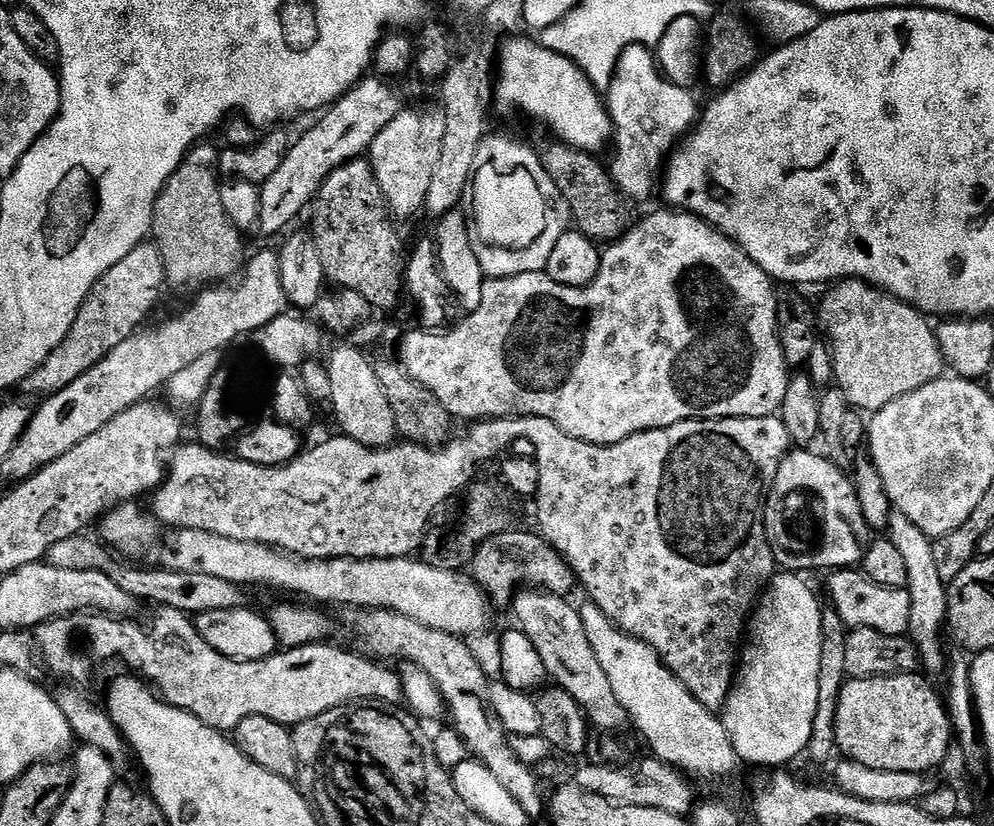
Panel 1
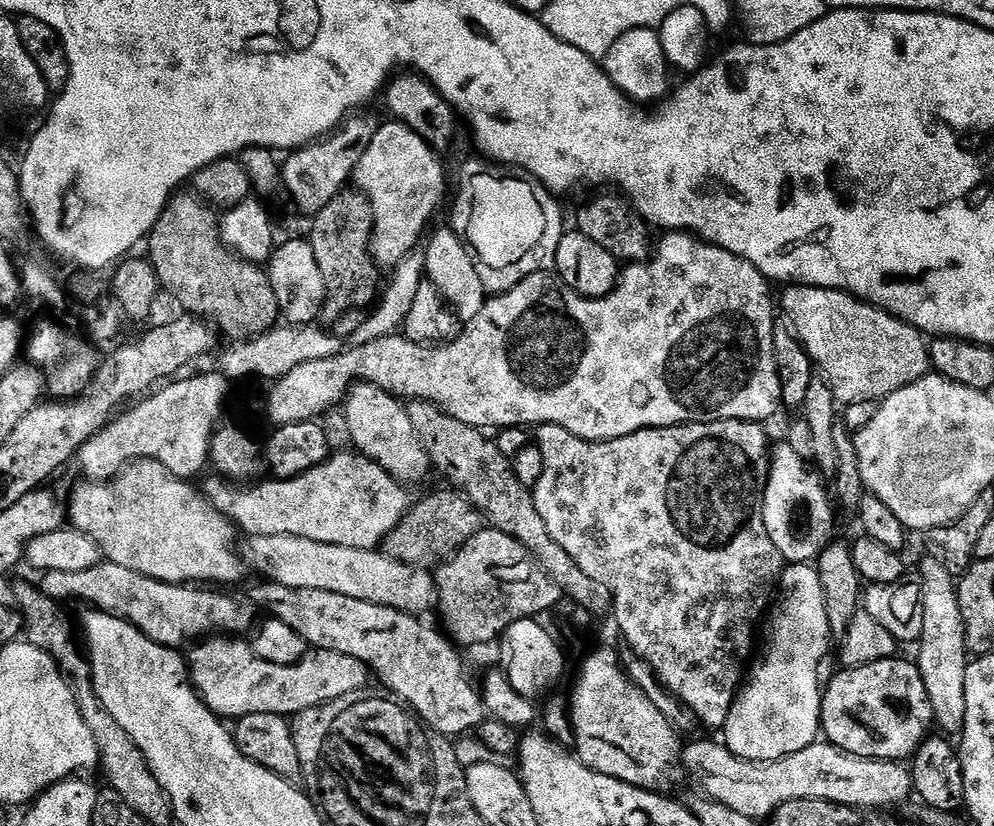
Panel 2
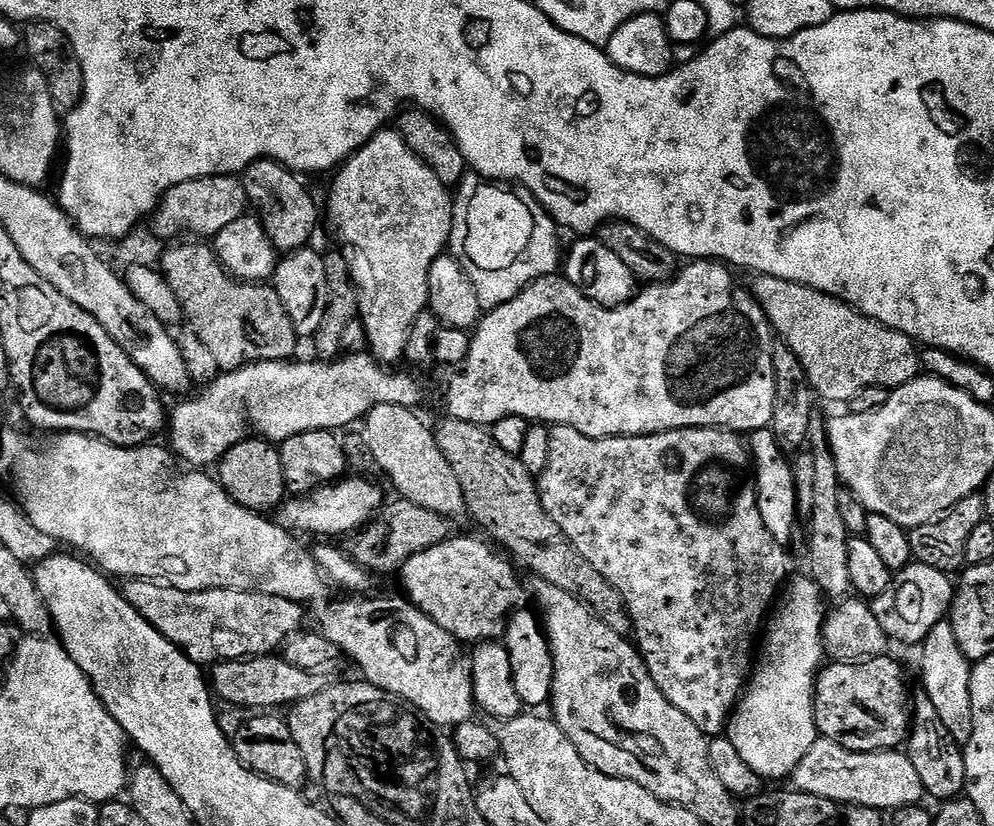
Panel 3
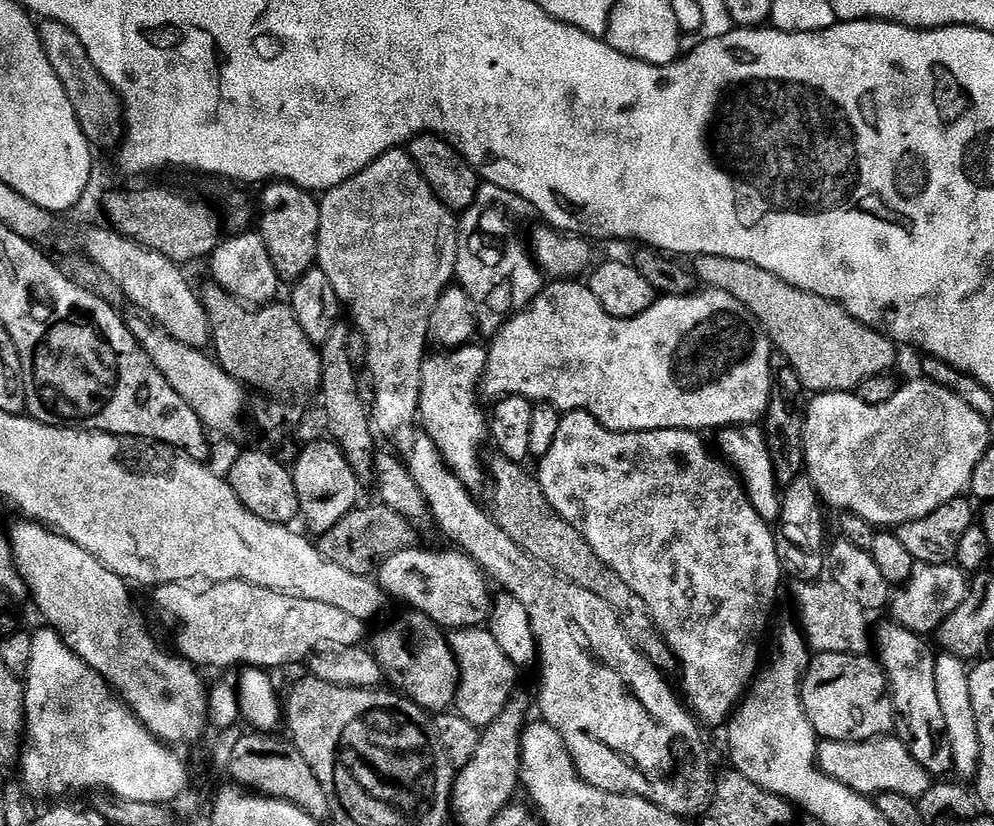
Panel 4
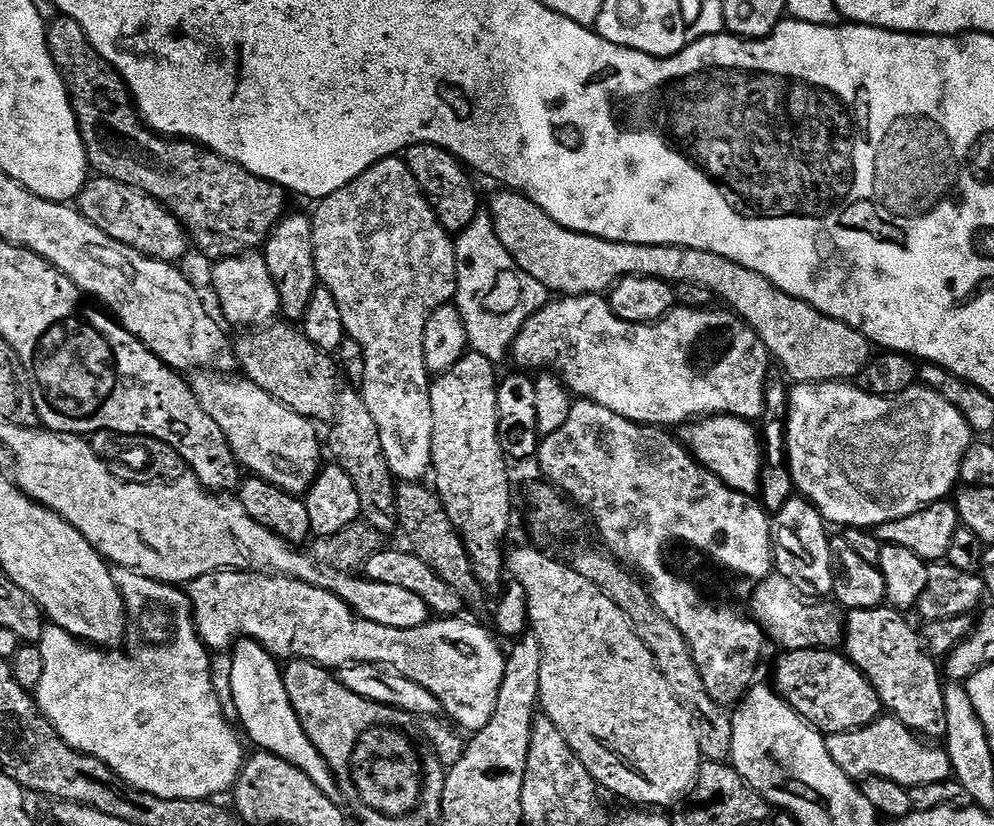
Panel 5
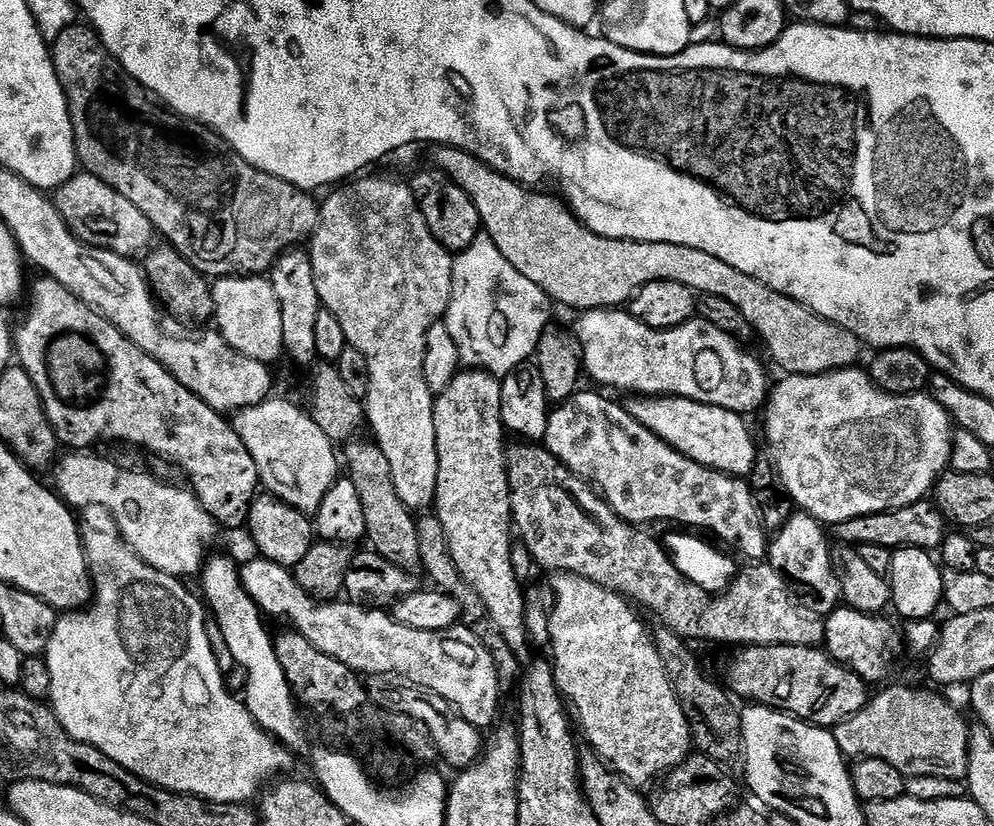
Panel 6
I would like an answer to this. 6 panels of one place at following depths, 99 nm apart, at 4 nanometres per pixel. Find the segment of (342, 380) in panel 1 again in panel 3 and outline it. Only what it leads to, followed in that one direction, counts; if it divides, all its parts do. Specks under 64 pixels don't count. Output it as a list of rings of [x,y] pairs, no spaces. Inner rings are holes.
[[[389,404],[369,410],[362,421],[362,435],[368,441],[370,454],[374,454],[377,469],[388,475],[389,482],[403,499],[426,506],[426,510],[434,510],[434,514],[463,517],[466,509],[462,486],[458,486],[458,478],[450,462],[446,462],[446,454],[442,454],[438,446],[435,431],[427,428],[416,415],[413,409]]]

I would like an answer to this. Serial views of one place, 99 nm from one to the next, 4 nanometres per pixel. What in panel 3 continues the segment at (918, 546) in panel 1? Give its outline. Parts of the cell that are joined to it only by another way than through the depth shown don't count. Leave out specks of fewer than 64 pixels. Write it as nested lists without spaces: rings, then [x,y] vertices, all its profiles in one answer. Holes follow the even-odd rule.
[[[945,622],[934,626],[922,645],[924,657],[920,660],[920,676],[924,679],[922,690],[934,702],[934,710],[938,710],[938,718],[942,718],[942,726],[950,730],[957,744],[967,744],[972,733],[972,711],[970,710],[970,678],[973,661],[962,654],[962,646],[958,646],[958,638],[954,638],[951,623]]]

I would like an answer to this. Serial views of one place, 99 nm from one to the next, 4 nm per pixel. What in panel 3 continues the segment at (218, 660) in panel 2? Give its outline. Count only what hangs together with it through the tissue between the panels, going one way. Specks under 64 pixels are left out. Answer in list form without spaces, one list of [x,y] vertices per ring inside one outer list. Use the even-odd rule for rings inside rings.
[[[276,654],[254,656],[246,660],[226,660],[215,665],[211,672],[210,688],[219,699],[221,696],[236,708],[256,708],[252,710],[280,710],[276,708],[283,704],[291,706],[306,698],[314,698],[314,694],[327,688],[330,683],[329,677],[324,677],[324,674],[290,666],[290,662]]]

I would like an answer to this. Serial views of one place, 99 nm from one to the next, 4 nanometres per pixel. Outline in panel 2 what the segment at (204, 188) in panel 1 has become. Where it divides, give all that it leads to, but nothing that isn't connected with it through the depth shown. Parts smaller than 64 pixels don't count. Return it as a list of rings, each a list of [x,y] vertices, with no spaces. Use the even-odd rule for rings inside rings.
[[[183,192],[169,200],[146,240],[161,289],[172,292],[187,315],[220,327],[232,342],[251,340],[277,327],[280,307],[267,271],[228,249],[220,237],[217,213],[199,195]]]

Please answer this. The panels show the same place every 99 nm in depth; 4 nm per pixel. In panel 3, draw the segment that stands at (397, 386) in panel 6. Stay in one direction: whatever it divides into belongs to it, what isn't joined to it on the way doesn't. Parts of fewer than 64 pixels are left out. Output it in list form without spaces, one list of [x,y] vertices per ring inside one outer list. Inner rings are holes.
[[[392,128],[381,129],[373,135],[335,176],[328,196],[326,224],[328,220],[337,242],[344,247],[342,255],[360,300],[358,319],[366,326],[371,355],[385,366],[396,366],[392,364],[405,359],[414,322],[418,322],[428,308],[430,266],[445,255],[447,248],[444,247],[452,236],[452,196],[448,193],[451,191],[425,160],[412,153],[399,131]]]

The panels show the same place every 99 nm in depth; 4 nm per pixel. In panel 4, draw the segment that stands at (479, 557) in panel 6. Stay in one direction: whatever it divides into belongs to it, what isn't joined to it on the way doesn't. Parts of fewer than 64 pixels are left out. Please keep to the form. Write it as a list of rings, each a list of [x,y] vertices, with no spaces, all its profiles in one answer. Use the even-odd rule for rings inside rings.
[[[473,342],[463,344],[461,348],[444,350],[439,353],[441,356],[425,355],[424,364],[420,367],[420,411],[418,413],[418,424],[423,435],[429,436],[434,442],[434,446],[438,446],[438,450],[442,454],[442,458],[448,464],[448,469],[461,482],[468,487],[469,492],[479,493],[479,488],[486,484],[486,464],[480,461],[480,447],[483,446],[484,440],[490,436],[490,420],[484,412],[479,408],[481,393],[478,389],[481,387],[484,379],[484,370],[488,361],[487,347],[482,343]]]

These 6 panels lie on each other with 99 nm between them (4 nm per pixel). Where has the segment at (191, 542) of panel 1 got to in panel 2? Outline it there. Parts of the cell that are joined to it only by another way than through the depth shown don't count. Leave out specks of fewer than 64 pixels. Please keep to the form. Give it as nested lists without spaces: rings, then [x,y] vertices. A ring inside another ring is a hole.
[[[286,534],[249,536],[242,548],[242,559],[249,569],[284,587],[324,590],[356,598],[375,606],[424,614],[437,603],[436,581],[431,571],[411,568],[385,556],[380,550],[354,550],[354,546],[330,546],[326,542],[310,542],[310,538],[294,538]]]

